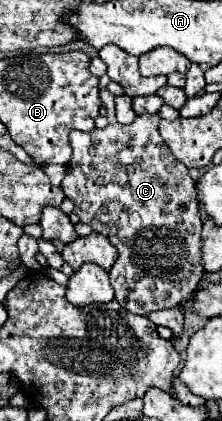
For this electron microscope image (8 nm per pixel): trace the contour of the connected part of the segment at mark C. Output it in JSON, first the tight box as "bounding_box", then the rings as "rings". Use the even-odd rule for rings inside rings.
{"bounding_box":[62,115,204,315],"rings":[[[138,115],[134,123],[130,125],[108,125],[104,129],[92,129],[88,133],[84,131],[72,131],[70,133],[70,143],[72,143],[72,161],[68,163],[68,173],[62,181],[62,189],[66,193],[68,199],[74,201],[74,213],[80,217],[80,221],[88,223],[96,233],[102,233],[110,239],[110,243],[118,249],[118,259],[116,263],[112,265],[110,269],[110,283],[116,291],[116,301],[120,305],[124,305],[124,309],[128,309],[130,313],[134,315],[148,315],[152,311],[158,311],[158,309],[172,309],[172,307],[178,307],[180,303],[184,301],[190,301],[190,297],[194,295],[202,275],[204,275],[204,267],[202,267],[202,239],[200,239],[200,231],[202,231],[202,219],[200,219],[200,213],[198,213],[198,197],[196,197],[196,183],[192,181],[192,177],[188,175],[188,169],[186,165],[180,165],[180,161],[176,161],[168,149],[168,145],[164,145],[160,133],[158,133],[158,123],[160,123],[160,117],[158,115]]]}

